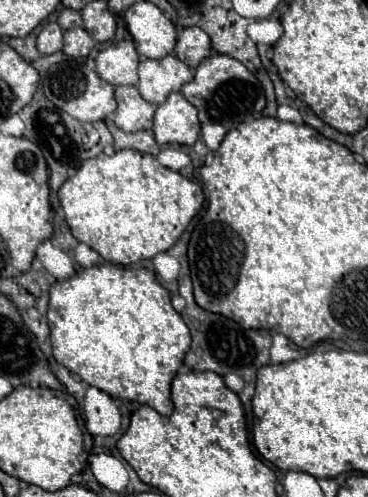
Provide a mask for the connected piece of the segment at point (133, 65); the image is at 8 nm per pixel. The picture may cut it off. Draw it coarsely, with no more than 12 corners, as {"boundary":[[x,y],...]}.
{"boundary":[[131,40],[101,50],[97,74],[113,86],[137,84],[139,54]]}

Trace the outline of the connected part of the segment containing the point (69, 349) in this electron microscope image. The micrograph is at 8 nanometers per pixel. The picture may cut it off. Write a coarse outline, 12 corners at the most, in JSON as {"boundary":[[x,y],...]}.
{"boundary":[[149,268],[51,286],[53,356],[173,412],[191,334]]}

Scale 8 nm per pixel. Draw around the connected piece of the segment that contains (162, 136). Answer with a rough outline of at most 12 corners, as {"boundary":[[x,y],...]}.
{"boundary":[[173,92],[155,110],[157,144],[191,146],[197,110]]}

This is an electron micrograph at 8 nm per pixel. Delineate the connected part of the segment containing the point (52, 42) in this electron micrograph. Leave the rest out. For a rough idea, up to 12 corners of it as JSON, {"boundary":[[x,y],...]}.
{"boundary":[[49,22],[37,36],[41,54],[55,54],[63,48],[63,30]]}

